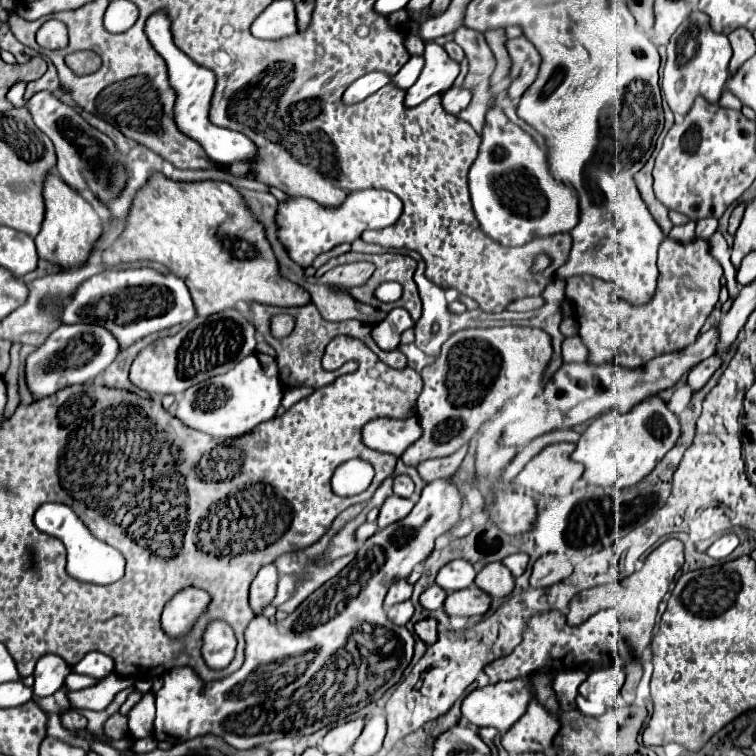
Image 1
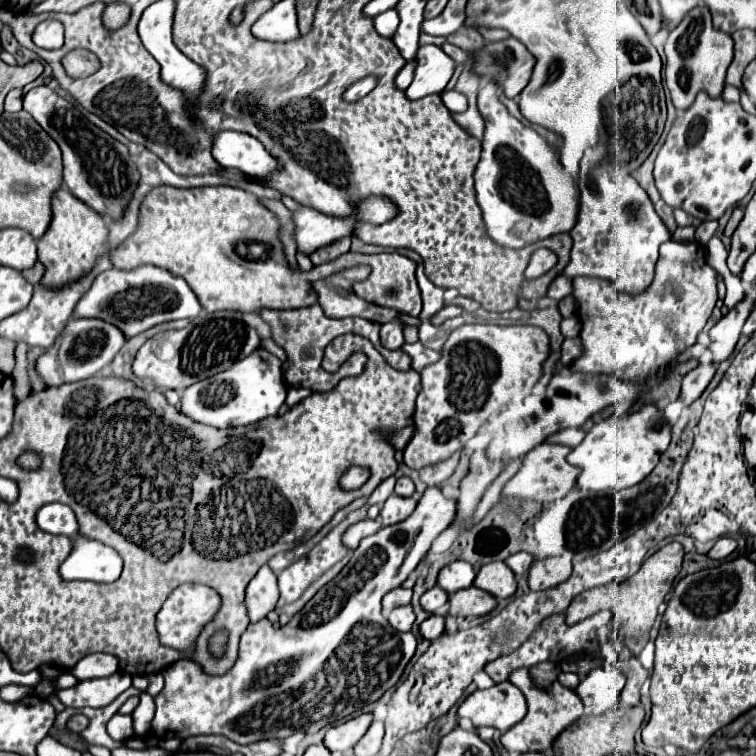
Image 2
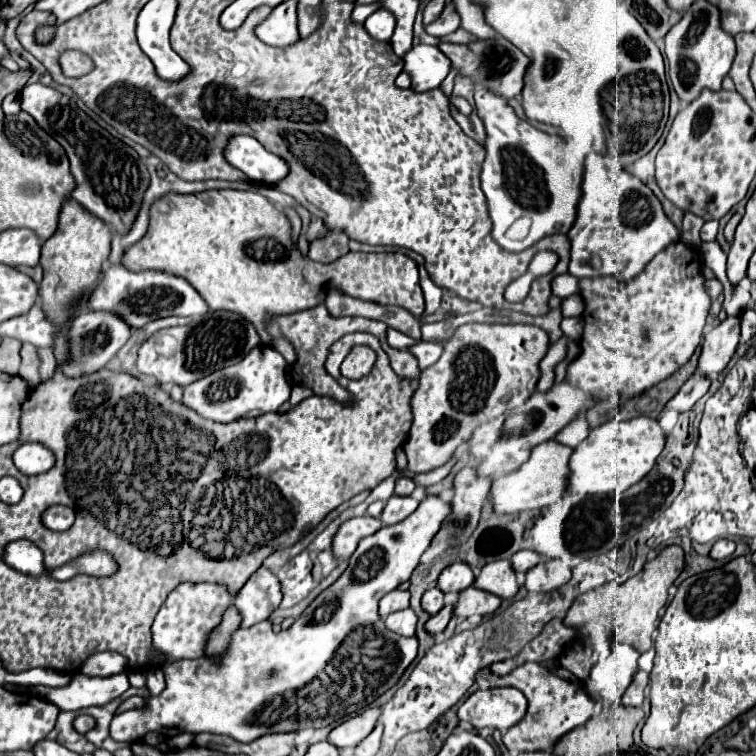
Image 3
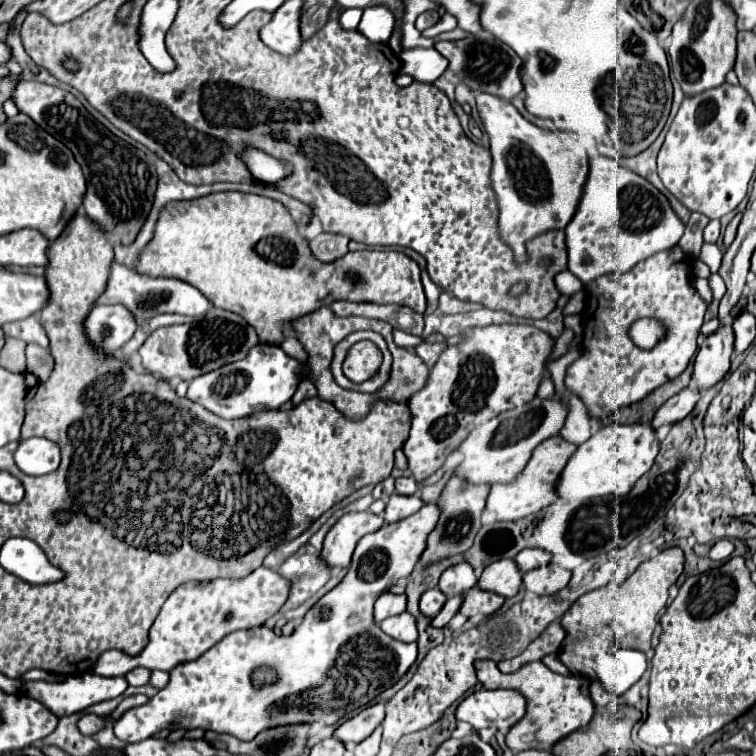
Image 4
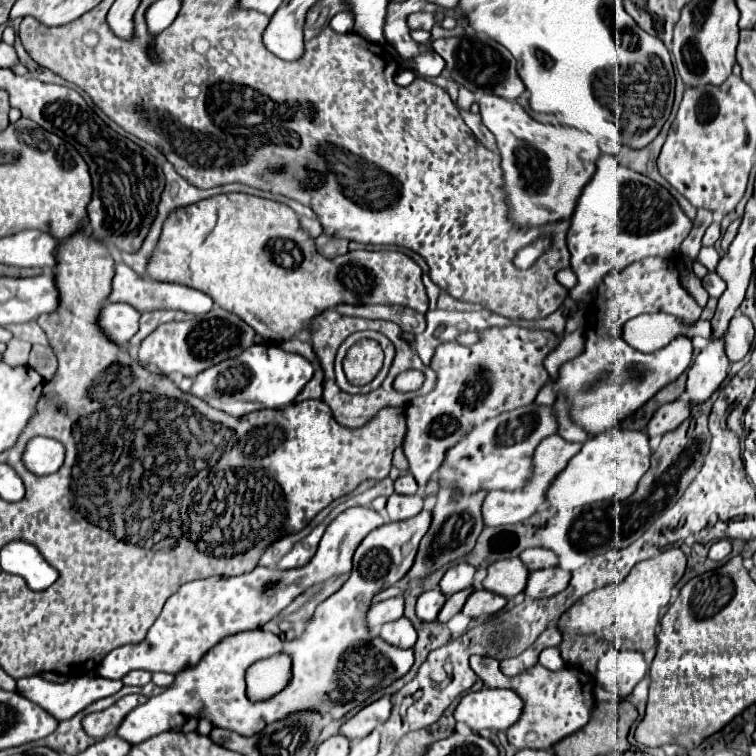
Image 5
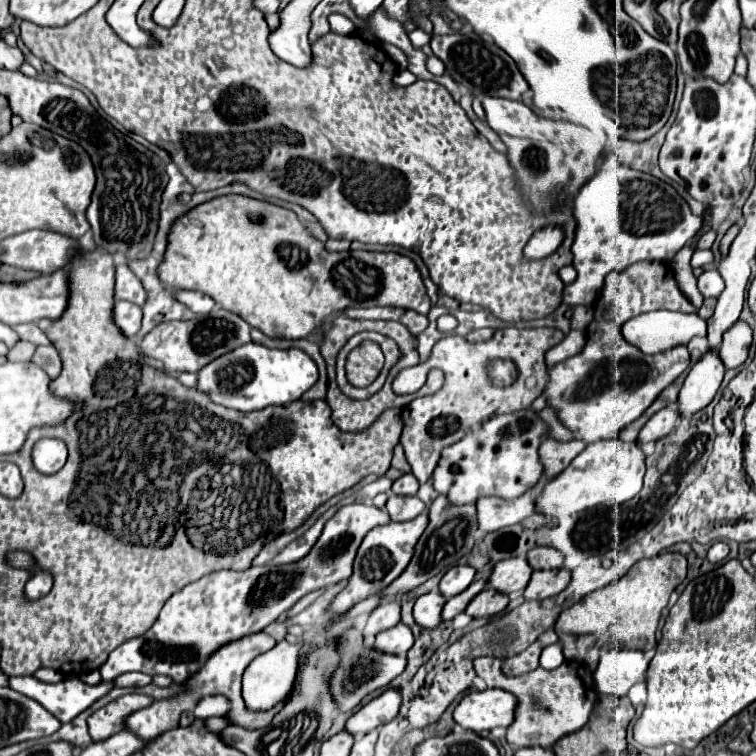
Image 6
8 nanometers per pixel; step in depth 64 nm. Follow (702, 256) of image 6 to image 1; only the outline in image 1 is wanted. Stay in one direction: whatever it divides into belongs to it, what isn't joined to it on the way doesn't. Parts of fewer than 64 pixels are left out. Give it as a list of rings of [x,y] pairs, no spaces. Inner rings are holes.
[[[714,232],[710,238],[710,246],[712,246],[712,254],[714,258],[724,266],[726,262],[730,262],[730,246],[726,242],[726,238],[720,232]]]

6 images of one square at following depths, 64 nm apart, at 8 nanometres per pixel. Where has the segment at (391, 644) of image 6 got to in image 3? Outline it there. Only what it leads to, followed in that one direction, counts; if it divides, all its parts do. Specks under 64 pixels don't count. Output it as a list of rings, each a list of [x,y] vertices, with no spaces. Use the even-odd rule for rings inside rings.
[[[412,608],[392,612],[386,618],[386,628],[390,628],[392,632],[396,632],[400,636],[414,636],[414,632],[416,632],[416,614],[412,612]]]

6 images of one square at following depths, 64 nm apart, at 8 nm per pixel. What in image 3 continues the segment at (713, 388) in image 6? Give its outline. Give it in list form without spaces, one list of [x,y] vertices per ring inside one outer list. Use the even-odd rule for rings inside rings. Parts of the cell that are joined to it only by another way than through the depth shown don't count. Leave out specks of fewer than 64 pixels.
[[[740,314],[728,316],[704,334],[704,346],[698,370],[714,378],[726,368],[740,340]]]

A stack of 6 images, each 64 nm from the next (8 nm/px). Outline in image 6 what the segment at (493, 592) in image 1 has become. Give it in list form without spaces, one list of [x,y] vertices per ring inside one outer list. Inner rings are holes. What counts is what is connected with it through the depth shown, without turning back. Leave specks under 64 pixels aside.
[[[516,556],[516,558],[498,562],[492,568],[492,574],[486,584],[490,584],[494,590],[502,594],[512,594],[512,592],[524,590],[526,584],[530,582],[530,576],[532,576],[532,568],[528,560],[524,556]]]

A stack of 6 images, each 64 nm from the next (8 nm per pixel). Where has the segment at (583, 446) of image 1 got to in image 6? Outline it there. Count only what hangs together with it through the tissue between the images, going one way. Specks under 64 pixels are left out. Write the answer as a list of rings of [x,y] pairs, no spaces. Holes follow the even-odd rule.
[[[620,436],[612,440],[598,440],[588,444],[570,466],[552,478],[540,492],[536,506],[542,514],[564,516],[574,514],[596,504],[622,504],[634,498],[642,490],[642,478],[646,472],[644,450],[640,442],[624,442]]]

